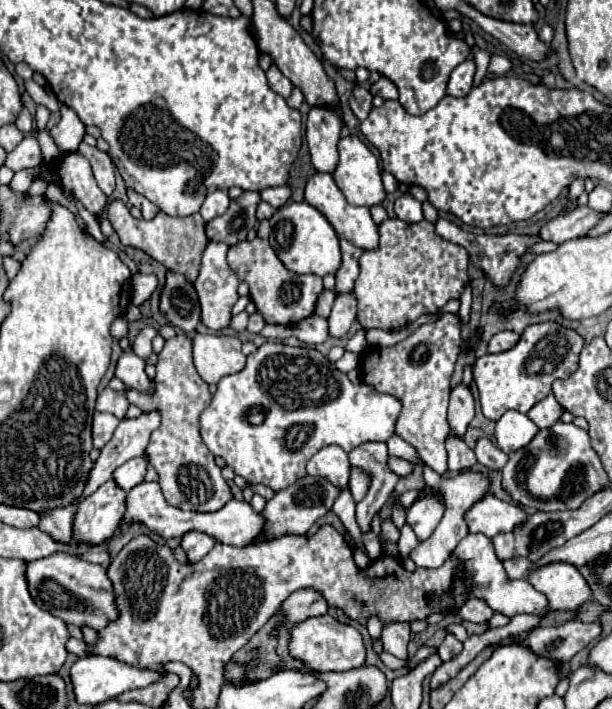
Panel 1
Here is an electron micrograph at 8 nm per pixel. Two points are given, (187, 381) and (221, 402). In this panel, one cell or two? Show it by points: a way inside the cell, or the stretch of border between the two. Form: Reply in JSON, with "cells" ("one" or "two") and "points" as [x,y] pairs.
{"cells":"two","points":[[213,394],[210,405],[201,413],[200,432],[204,444],[215,456]]}

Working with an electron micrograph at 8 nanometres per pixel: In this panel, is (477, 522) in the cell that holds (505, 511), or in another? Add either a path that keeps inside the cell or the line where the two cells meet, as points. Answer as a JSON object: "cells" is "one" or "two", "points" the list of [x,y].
{"cells":"one","points":[[492,521]]}

